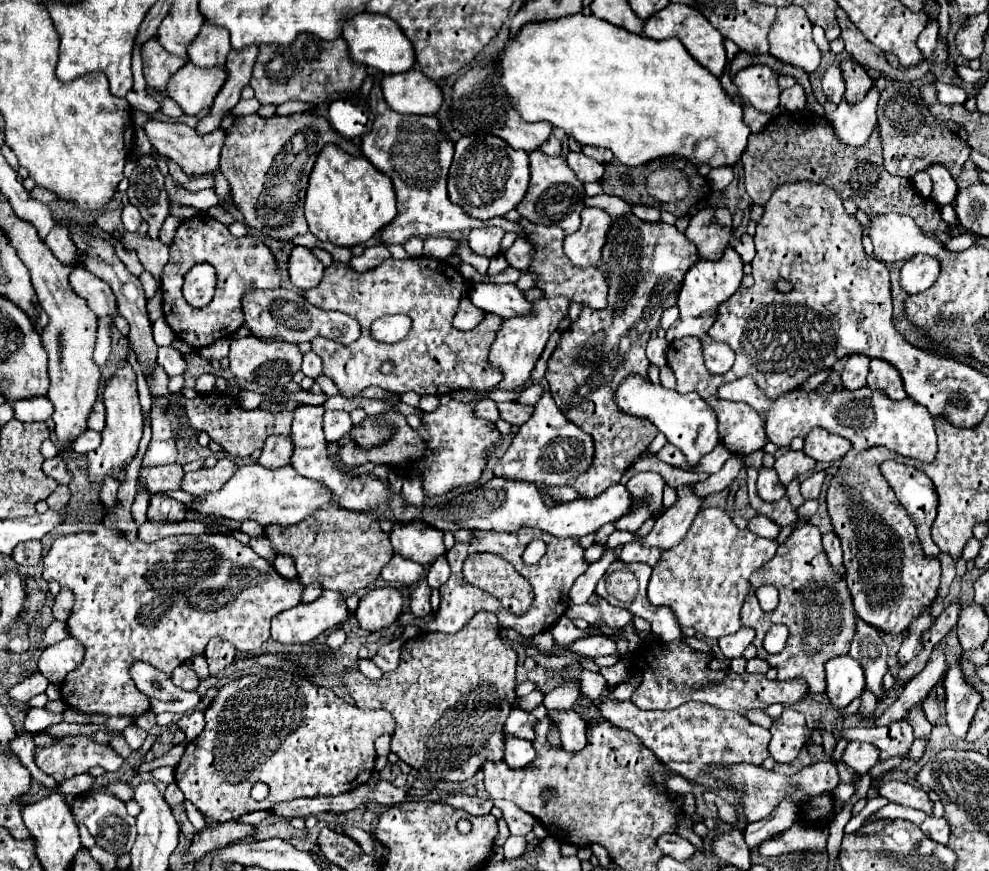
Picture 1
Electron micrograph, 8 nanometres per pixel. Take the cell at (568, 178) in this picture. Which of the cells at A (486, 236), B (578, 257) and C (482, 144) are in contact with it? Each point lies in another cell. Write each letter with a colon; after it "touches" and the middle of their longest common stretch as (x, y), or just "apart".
A: apart
B: touches (580, 224)
C: touches (529, 180)

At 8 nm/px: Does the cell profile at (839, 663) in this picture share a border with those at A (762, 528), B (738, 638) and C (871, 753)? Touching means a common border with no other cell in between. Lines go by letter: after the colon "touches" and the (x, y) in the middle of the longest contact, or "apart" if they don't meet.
A: apart
B: apart
C: apart

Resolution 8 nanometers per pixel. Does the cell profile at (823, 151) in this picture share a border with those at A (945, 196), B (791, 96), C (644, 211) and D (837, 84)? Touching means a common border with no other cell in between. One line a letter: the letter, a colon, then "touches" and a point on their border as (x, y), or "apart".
A: touches (935, 201)
B: touches (796, 111)
C: apart
D: apart

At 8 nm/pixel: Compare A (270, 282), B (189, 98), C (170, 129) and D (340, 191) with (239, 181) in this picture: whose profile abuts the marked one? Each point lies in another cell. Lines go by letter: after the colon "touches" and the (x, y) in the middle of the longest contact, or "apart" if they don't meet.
A: touches (256, 236)
B: apart
C: touches (219, 166)
D: touches (311, 173)

